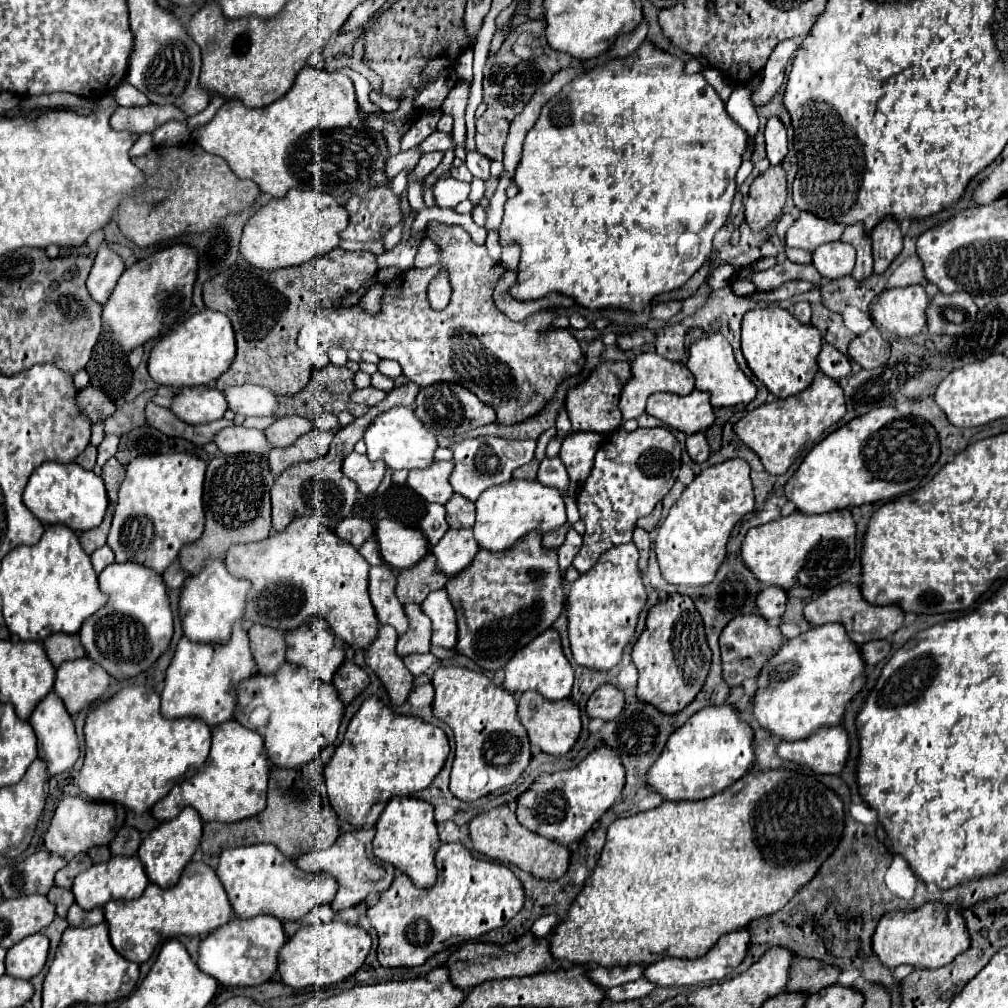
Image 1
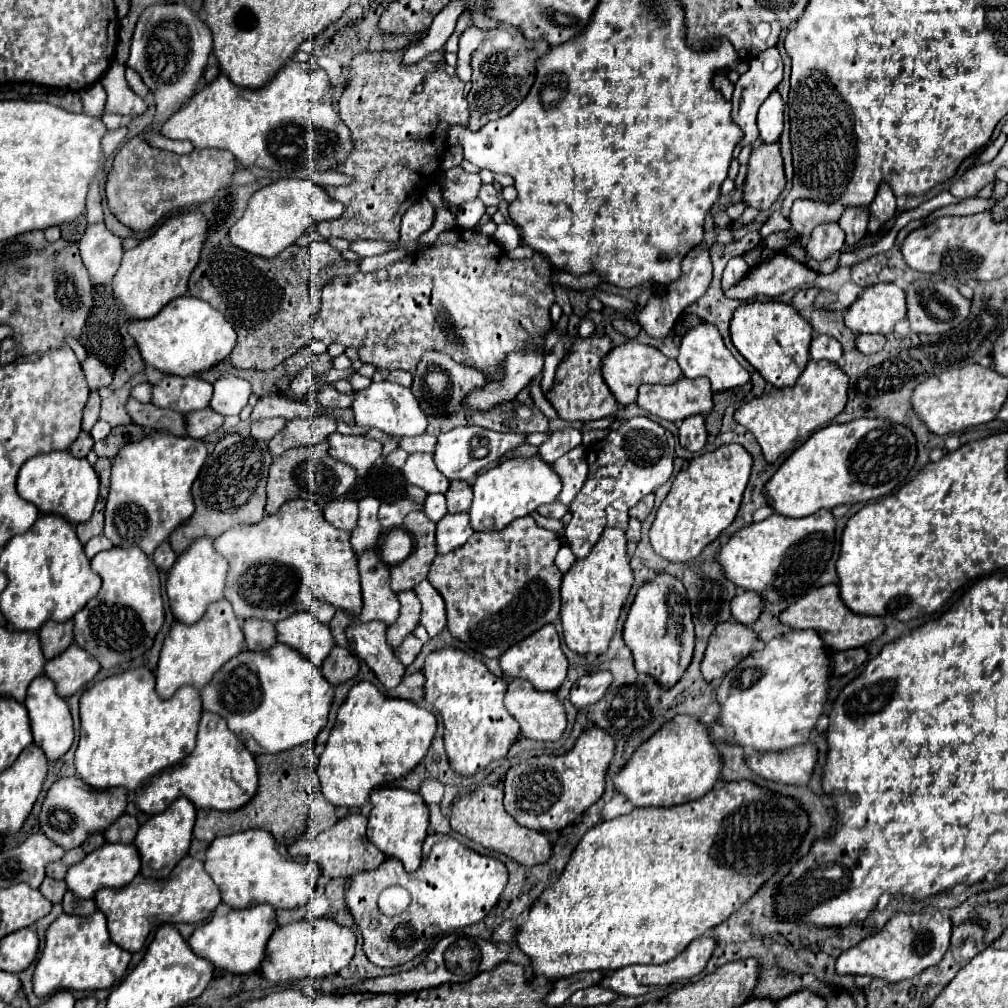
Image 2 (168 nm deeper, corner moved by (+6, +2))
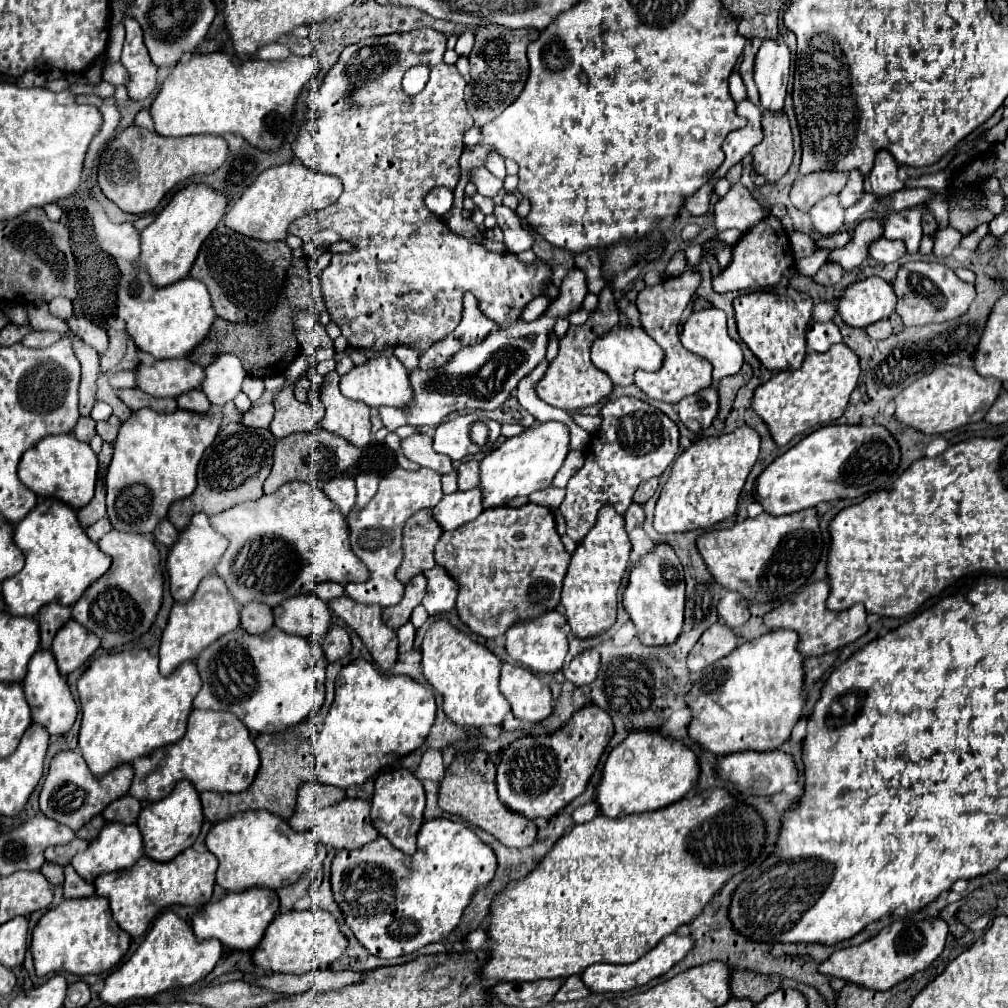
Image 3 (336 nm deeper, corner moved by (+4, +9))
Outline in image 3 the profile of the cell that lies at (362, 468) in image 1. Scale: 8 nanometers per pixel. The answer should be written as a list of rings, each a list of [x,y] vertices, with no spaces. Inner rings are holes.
[[[336,370],[324,376],[324,384],[318,390],[320,402],[326,408],[322,418],[322,428],[340,434],[358,448],[364,448],[370,442],[370,406],[358,400],[346,398],[338,388],[340,376]]]

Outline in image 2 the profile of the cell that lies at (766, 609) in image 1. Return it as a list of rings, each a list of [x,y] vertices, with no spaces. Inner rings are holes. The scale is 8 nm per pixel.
[[[740,591],[732,599],[732,615],[736,621],[744,625],[752,625],[754,621],[758,621],[762,609],[764,609],[764,599],[756,591]]]

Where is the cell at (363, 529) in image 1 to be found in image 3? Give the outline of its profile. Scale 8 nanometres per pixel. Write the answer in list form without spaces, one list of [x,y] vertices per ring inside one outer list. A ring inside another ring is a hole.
[[[336,476],[332,480],[328,480],[324,484],[324,492],[326,496],[340,506],[342,514],[346,516],[350,512],[350,508],[354,506],[356,500],[356,486],[354,486],[354,478],[350,476]]]

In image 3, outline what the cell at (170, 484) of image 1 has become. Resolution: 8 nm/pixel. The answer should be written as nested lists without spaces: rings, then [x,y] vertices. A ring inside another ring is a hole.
[[[140,408],[120,426],[118,438],[114,442],[114,456],[106,474],[106,492],[108,492],[108,518],[112,526],[120,532],[138,532],[150,534],[154,526],[168,514],[168,508],[174,500],[180,500],[194,492],[196,486],[196,468],[204,450],[214,442],[222,422],[222,412],[198,414],[190,410],[176,410],[172,414],[160,414],[150,408]]]

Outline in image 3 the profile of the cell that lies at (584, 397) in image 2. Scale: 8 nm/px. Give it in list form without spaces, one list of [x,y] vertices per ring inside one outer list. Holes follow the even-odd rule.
[[[606,286],[598,294],[598,308],[588,316],[588,320],[580,326],[570,326],[564,338],[560,338],[560,350],[558,356],[550,362],[550,368],[542,376],[542,380],[536,384],[536,394],[540,400],[544,400],[550,406],[562,408],[562,410],[582,410],[586,406],[598,404],[604,396],[612,392],[612,382],[606,372],[598,370],[590,360],[590,346],[596,338],[606,334],[612,326],[618,324],[618,308],[612,290]]]

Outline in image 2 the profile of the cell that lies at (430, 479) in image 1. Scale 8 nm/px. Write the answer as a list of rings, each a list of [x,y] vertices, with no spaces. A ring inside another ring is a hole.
[[[426,453],[408,455],[402,473],[408,483],[424,489],[426,493],[446,493],[450,487],[450,481],[438,471],[434,457]]]

